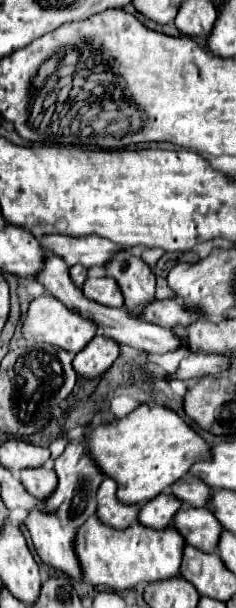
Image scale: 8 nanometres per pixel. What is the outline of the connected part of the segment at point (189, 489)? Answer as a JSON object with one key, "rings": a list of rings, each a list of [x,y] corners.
{"rings":[[[191,474],[183,476],[183,480],[177,480],[177,484],[171,484],[171,494],[187,506],[205,506],[205,502],[209,500],[209,492],[211,488]]]}

